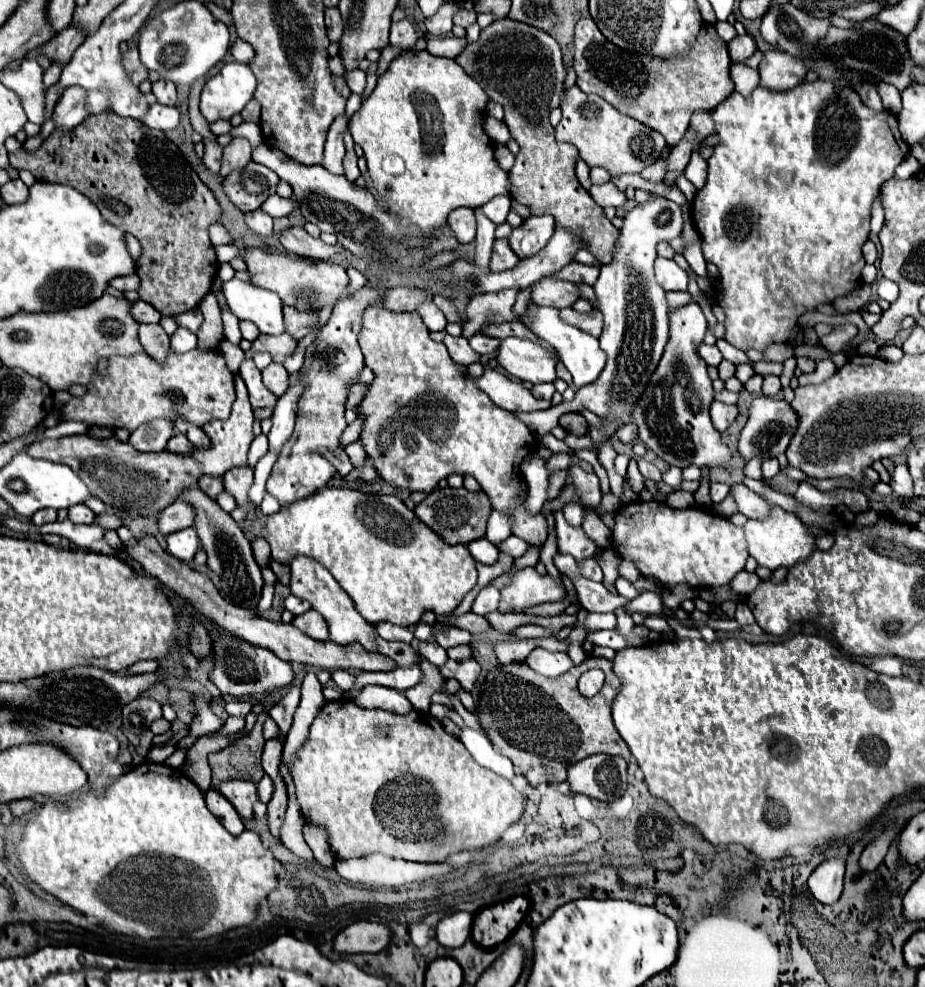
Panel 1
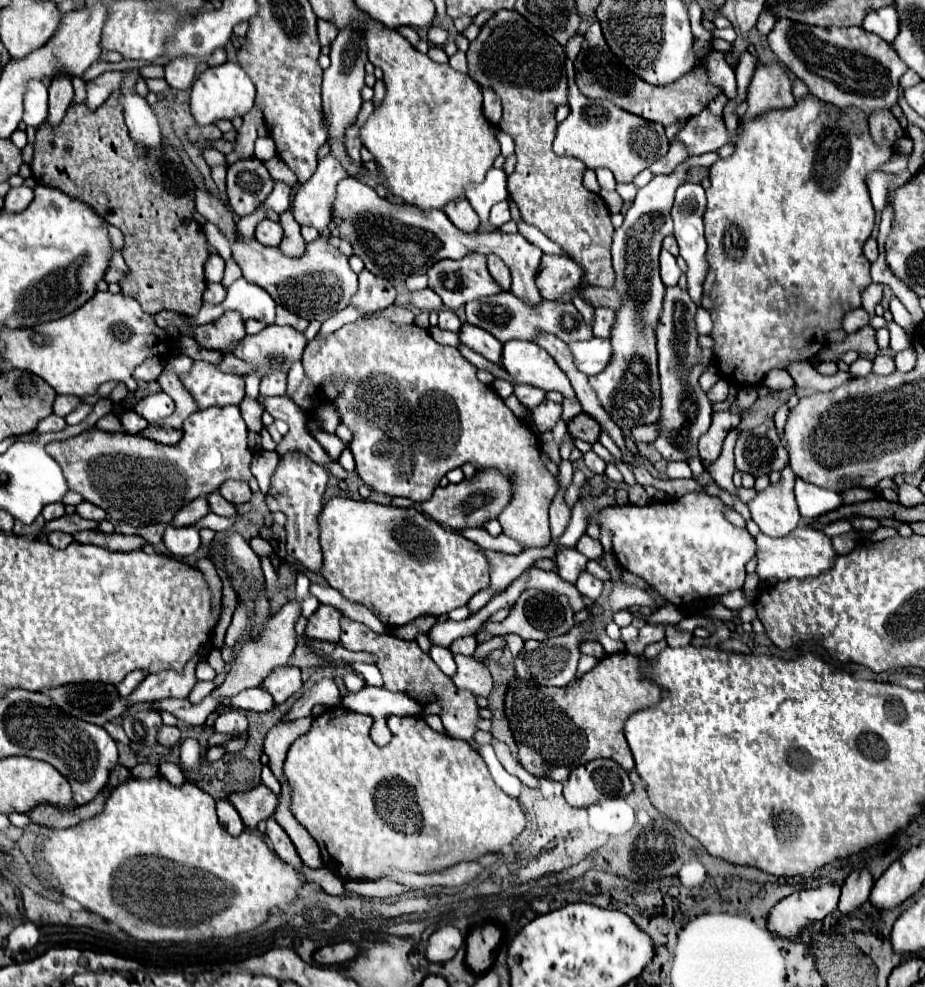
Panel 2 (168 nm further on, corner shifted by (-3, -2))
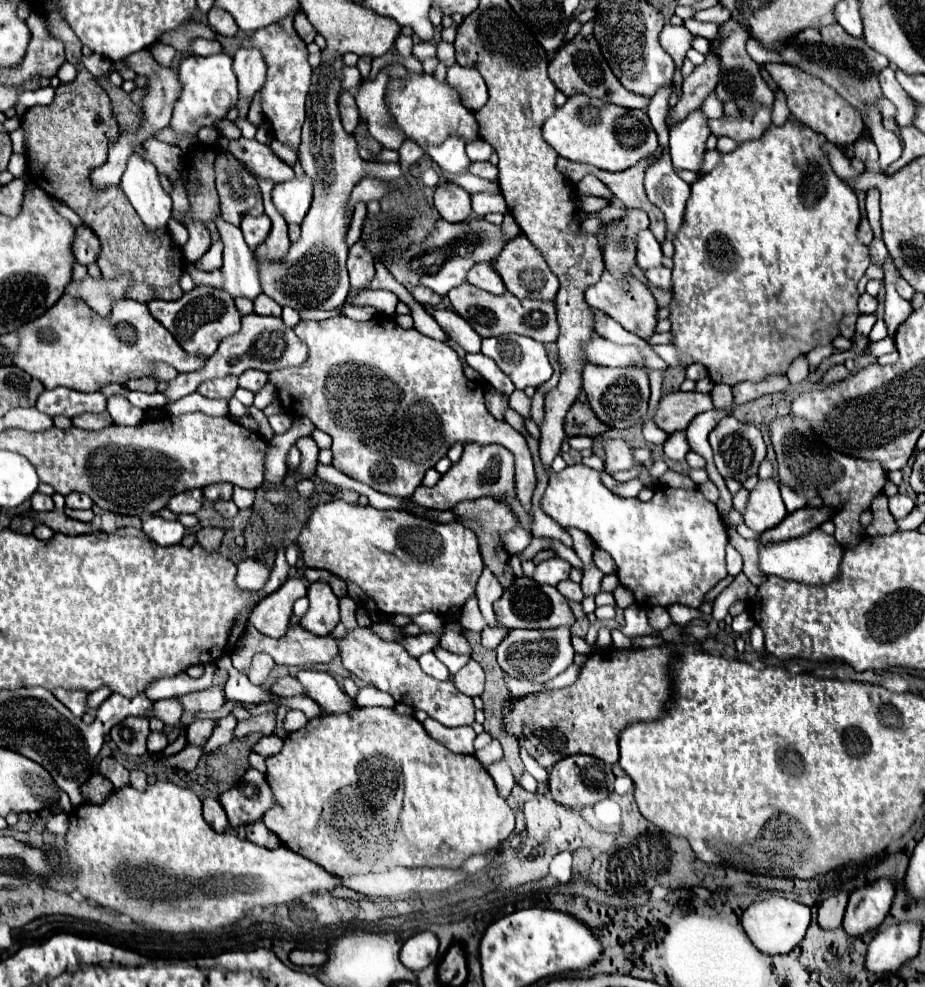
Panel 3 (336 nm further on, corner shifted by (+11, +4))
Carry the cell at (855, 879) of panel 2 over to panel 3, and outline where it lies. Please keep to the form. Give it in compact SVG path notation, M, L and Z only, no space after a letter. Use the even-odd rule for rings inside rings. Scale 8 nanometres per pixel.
M838 892L834 896L828 896L818 908L818 924L826 930L838 928L844 918L846 904L848 904L848 892Z

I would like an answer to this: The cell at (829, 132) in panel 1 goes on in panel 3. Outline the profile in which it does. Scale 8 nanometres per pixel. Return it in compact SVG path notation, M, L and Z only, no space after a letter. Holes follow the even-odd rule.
M788 120L782 126L770 124L762 138L742 142L742 144L738 144L738 148L734 152L722 154L720 162L714 166L714 170L700 176L692 184L692 194L686 202L686 212L684 212L684 228L680 228L680 232L676 234L676 240L674 240L672 284L674 284L674 294L678 296L678 304L670 312L672 334L674 334L672 344L682 352L682 356L688 364L694 364L694 362L704 364L710 372L712 382L716 382L716 384L734 386L744 380L758 382L770 374L786 374L792 360L808 354L812 348L816 348L820 344L830 344L830 340L840 334L838 322L844 314L858 312L856 284L864 276L866 268L870 266L870 256L868 256L868 248L856 240L856 228L860 222L856 194L844 180L840 180L834 174L830 160L828 160L826 152L822 150L824 144L830 144L826 140L826 136L814 132L812 128L808 128L800 122Z

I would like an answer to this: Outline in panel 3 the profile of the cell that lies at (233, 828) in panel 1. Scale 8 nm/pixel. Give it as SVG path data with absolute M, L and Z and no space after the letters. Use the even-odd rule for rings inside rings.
M214 798L204 800L204 820L216 830L216 832L226 832L228 830L228 818L222 808L222 804Z

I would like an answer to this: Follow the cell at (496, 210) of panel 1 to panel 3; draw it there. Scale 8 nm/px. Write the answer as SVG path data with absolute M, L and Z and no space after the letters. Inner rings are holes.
M474 194L472 196L472 210L476 216L486 216L490 212L506 212L506 202L502 196L492 196L492 194Z

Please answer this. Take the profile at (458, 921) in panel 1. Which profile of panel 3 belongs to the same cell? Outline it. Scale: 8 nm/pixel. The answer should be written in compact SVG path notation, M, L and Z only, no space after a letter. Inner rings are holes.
M418 932L408 938L400 950L400 960L410 970L422 970L434 962L438 952L438 938L432 932Z

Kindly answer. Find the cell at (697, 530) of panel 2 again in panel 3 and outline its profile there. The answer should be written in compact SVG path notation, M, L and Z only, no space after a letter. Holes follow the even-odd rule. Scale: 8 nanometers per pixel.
M574 464L566 466L560 472L548 470L550 482L542 496L544 512L554 518L564 528L578 528L592 536L592 540L606 550L616 562L616 574L620 584L626 586L636 602L642 608L652 606L670 606L670 604L686 604L698 608L702 598L728 576L726 572L726 544L728 534L722 522L722 516L710 500L700 490L684 490L684 488L668 488L662 486L654 490L654 498L650 502L642 502L638 498L620 498L612 494L600 480L600 472L584 466Z

